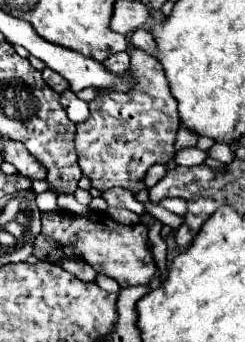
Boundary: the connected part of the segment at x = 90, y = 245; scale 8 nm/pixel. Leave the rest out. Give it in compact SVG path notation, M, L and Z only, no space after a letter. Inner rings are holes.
M60 209L56 213L42 213L42 233L36 237L34 255L42 261L48 257L50 263L60 263L64 257L80 257L98 273L116 279L120 287L148 285L158 269L148 251L148 225L122 225L110 219L108 213L92 213L90 217L78 217Z

